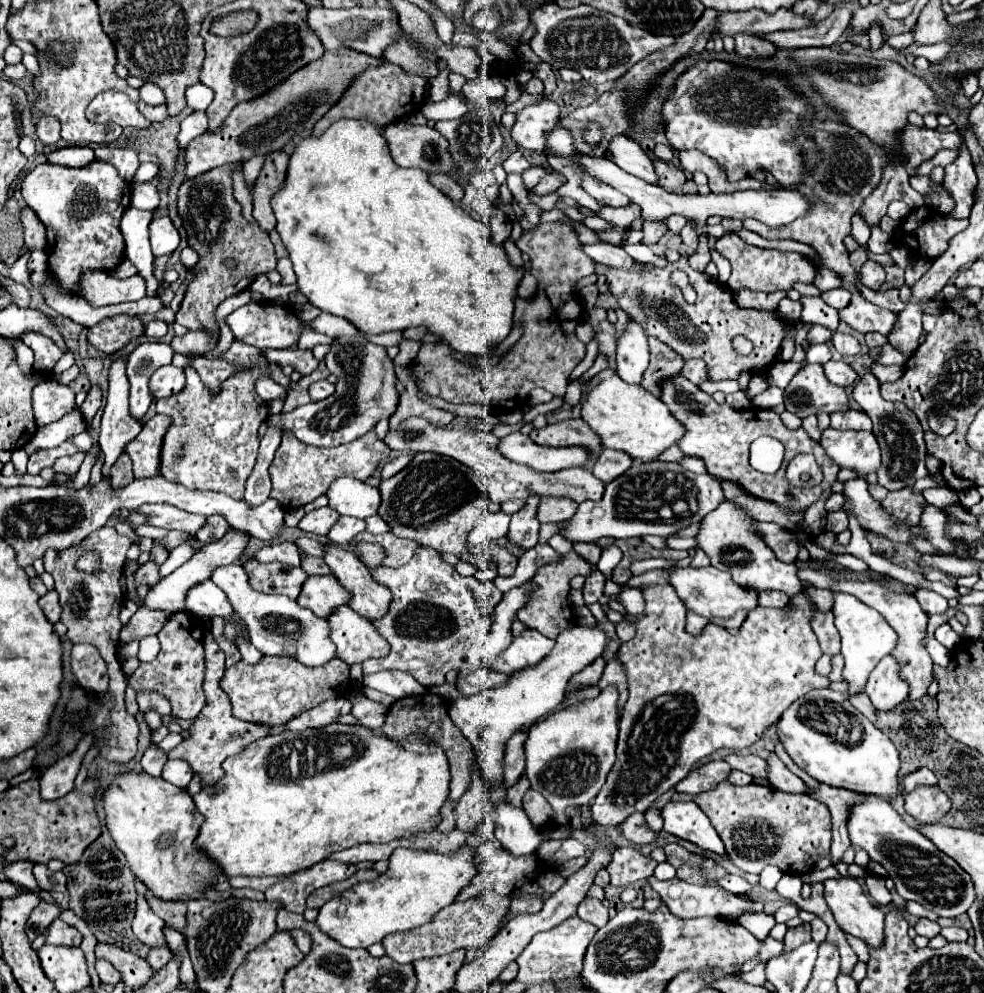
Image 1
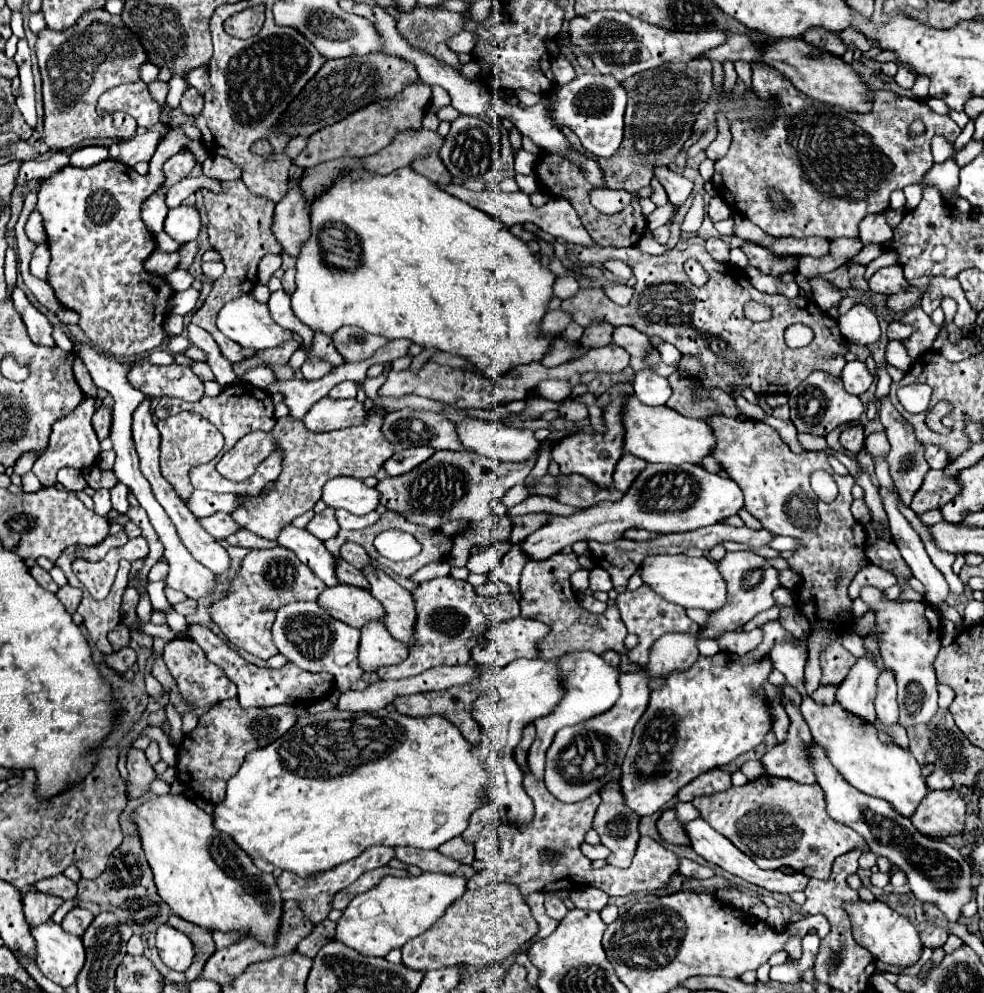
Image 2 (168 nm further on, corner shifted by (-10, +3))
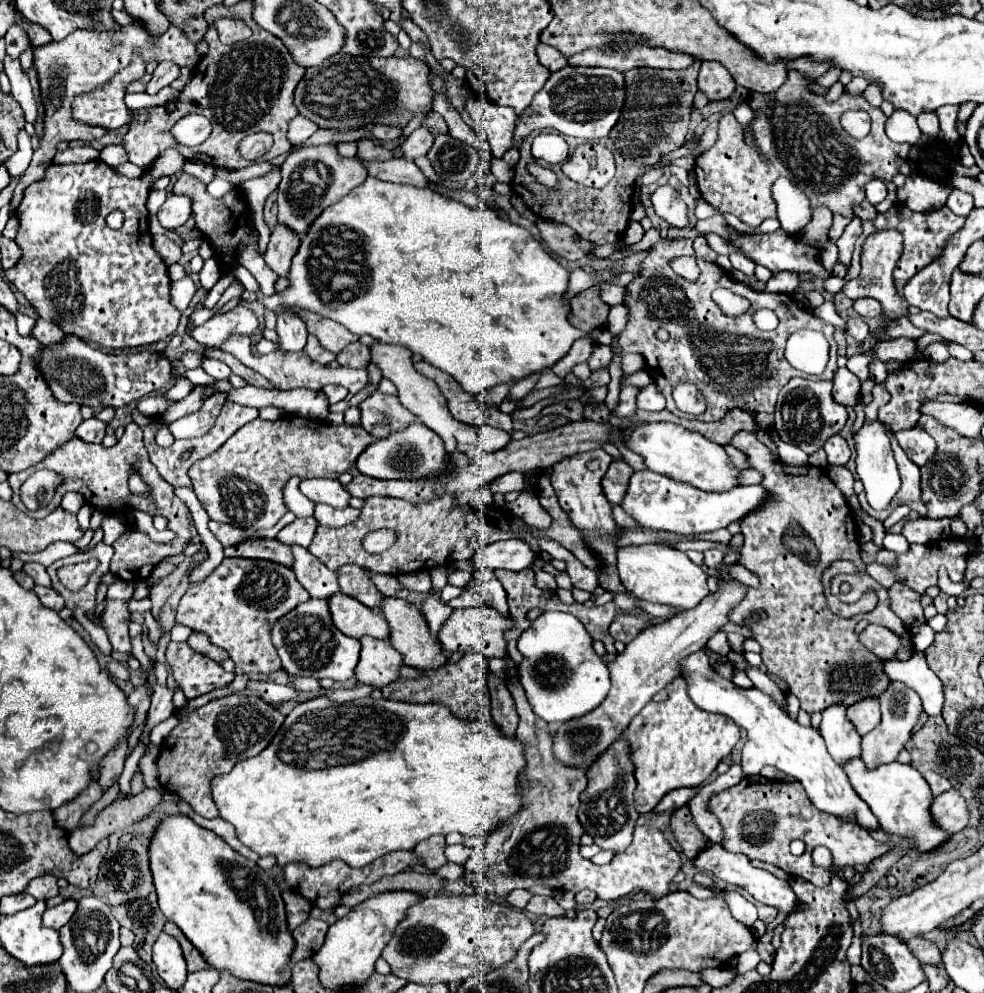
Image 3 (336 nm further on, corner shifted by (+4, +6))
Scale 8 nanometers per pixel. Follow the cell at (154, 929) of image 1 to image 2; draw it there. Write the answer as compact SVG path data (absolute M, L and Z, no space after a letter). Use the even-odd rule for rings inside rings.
M160 925L156 929L156 947L158 947L160 959L170 969L184 971L192 963L192 957L194 957L192 941L184 933L172 929L170 925Z

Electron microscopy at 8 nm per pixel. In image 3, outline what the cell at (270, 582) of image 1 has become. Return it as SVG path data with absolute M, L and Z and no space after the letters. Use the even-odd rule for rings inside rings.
M224 558L202 584L186 590L178 604L176 620L206 634L214 646L226 650L234 660L236 674L272 674L282 670L280 656L270 638L272 626L306 600L310 596L302 590L290 568L248 558Z

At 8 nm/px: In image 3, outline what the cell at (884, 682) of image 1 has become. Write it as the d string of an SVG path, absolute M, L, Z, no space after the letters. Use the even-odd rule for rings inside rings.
M868 698L866 702L856 702L846 710L848 720L854 724L860 736L868 734L880 724L880 702L878 698Z

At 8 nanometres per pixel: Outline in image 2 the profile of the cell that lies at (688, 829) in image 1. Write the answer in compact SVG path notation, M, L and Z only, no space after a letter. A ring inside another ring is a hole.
M696 817L696 819L688 821L688 823L684 823L684 831L686 831L688 839L690 839L690 847L692 847L698 855L702 855L706 861L710 861L710 863L714 863L714 865L726 869L726 871L732 873L732 875L738 875L738 877L746 879L746 881L752 883L752 885L764 887L764 889L768 889L768 891L778 891L778 893L784 893L784 895L790 895L790 893L794 893L794 891L802 891L802 889L808 885L808 877L804 877L802 873L784 875L784 873L780 873L780 871L764 871L764 869L760 869L748 855L744 855L744 853L742 853L740 849L736 849L728 839L724 839L724 835L716 833L702 817Z

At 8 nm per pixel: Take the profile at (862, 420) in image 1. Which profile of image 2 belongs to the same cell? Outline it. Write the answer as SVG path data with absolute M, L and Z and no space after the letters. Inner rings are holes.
M860 423L856 425L850 425L848 429L844 429L840 433L840 445L848 451L860 451L862 449L862 443L864 443L864 427Z

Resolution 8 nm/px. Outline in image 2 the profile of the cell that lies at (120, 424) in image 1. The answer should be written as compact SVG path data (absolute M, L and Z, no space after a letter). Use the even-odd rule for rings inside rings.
M118 481L110 489L110 495L112 495L112 509L116 509L120 513L126 513L128 511L128 487L122 485L122 481Z

